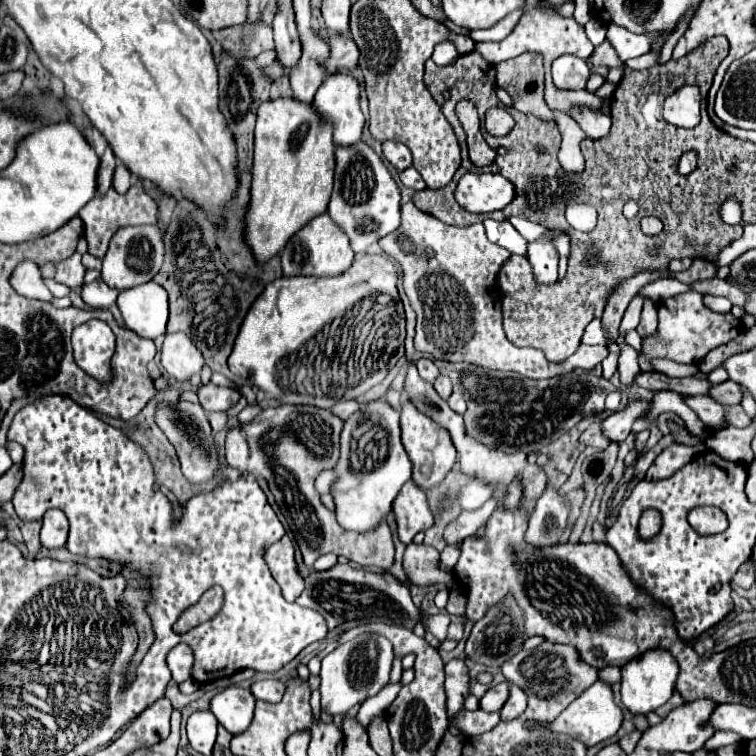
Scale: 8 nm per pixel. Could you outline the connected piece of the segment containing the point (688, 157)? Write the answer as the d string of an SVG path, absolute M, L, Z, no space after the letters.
M689 151L683 154L678 163L678 172L681 175L688 175L697 165L697 154L694 151Z

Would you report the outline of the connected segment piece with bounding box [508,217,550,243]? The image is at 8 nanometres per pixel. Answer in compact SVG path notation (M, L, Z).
M510 217L508 219L514 227L516 227L516 231L528 241L528 243L532 243L532 241L536 241L536 239L544 239L550 231L546 229L546 227L542 227L540 223L532 223L532 221L528 221L528 219L522 219L522 217Z

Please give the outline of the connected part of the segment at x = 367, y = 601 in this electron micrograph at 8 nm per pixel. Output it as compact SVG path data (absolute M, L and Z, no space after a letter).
M334 565L328 571L314 571L310 569L308 577L304 579L304 591L296 599L298 605L318 611L324 619L328 629L336 629L344 621L352 619L372 619L372 617L386 617L396 623L404 619L426 621L428 631L442 643L448 637L448 615L426 615L420 607L414 605L410 597L410 589L390 573L372 573L364 569L354 569L350 565Z

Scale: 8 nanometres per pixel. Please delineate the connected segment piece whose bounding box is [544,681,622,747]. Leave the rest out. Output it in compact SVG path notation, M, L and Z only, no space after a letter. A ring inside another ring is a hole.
M596 681L576 701L572 701L554 721L544 723L544 729L548 729L550 733L566 733L574 741L580 741L586 747L594 747L596 743L614 737L618 733L620 725L622 725L622 709L614 703L610 685L604 685L602 681Z

